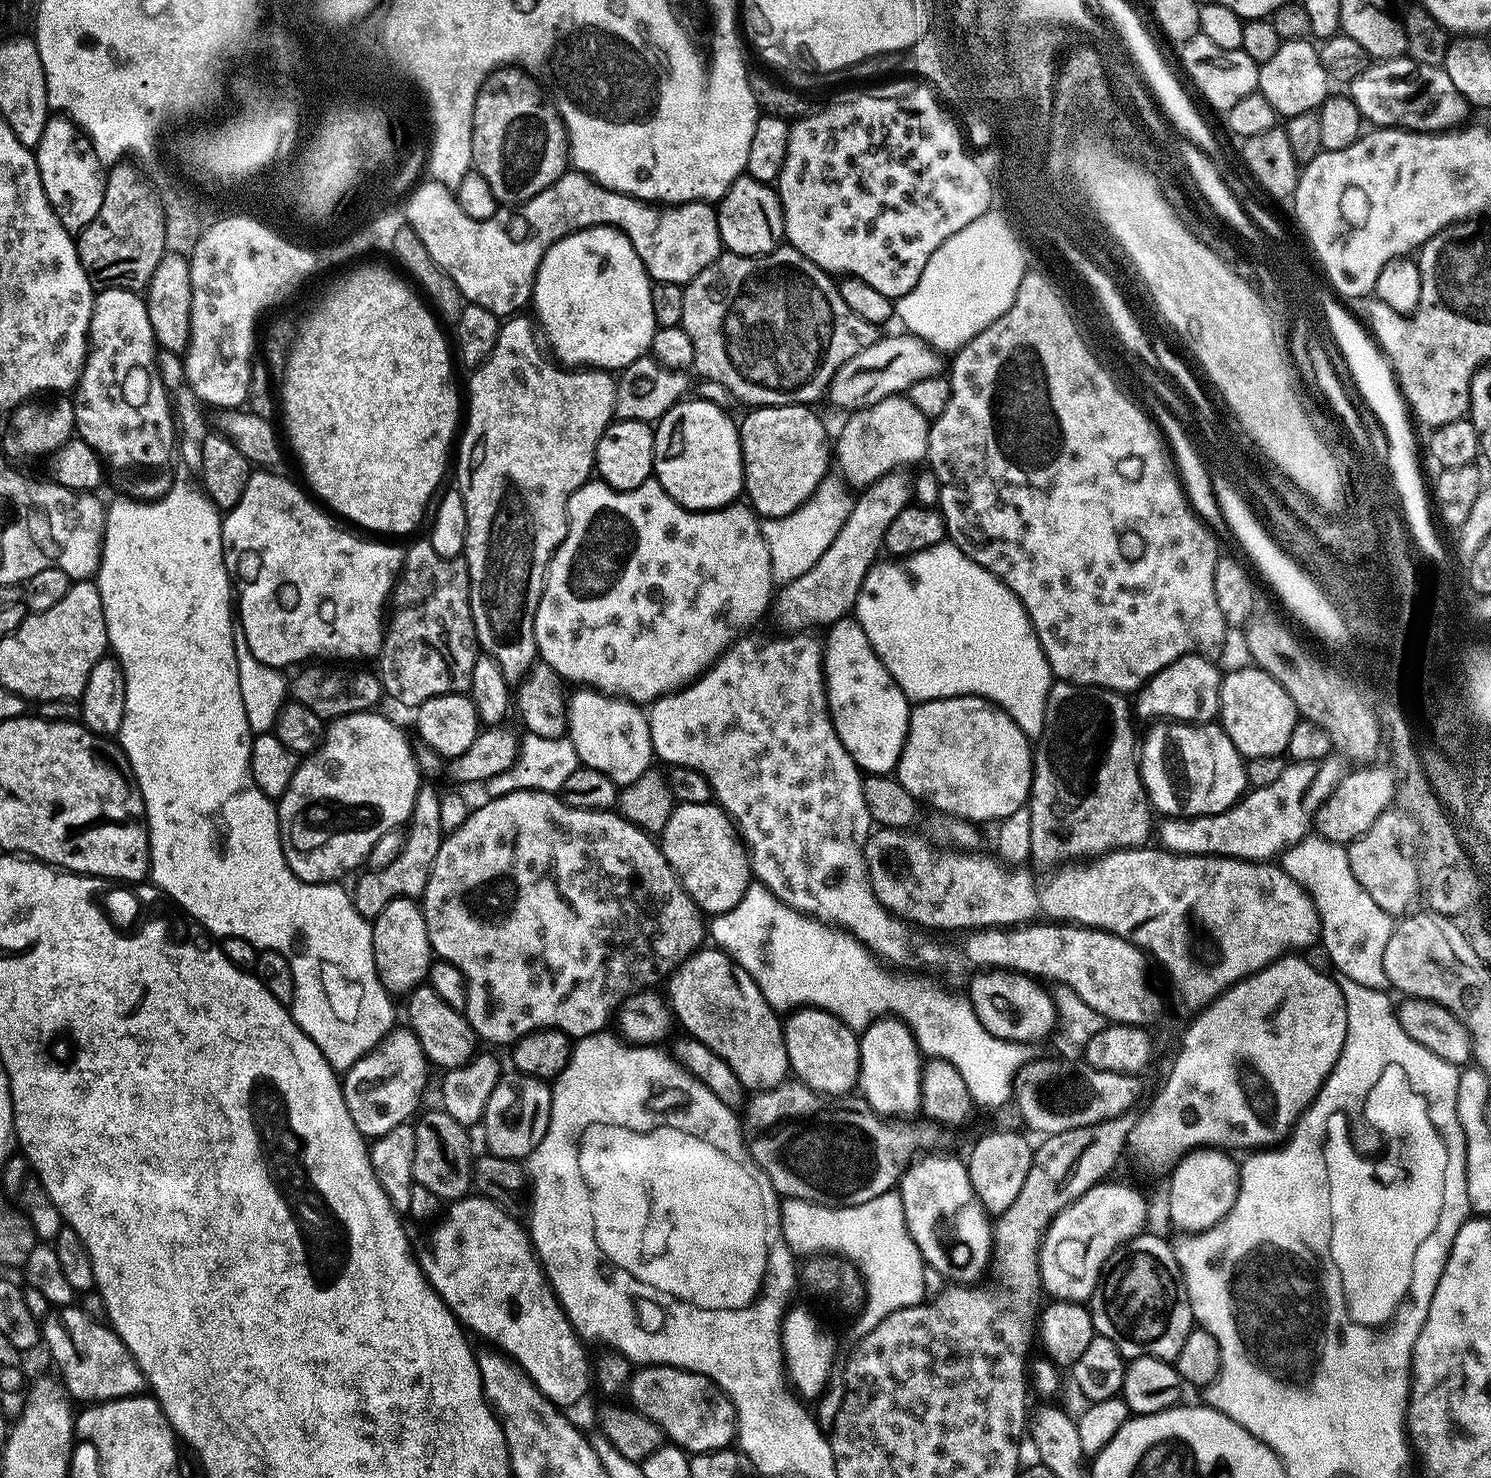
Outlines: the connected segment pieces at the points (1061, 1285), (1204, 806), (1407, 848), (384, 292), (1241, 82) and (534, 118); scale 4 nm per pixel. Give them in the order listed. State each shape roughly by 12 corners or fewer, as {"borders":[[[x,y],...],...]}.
{"borders":[[[1116,1178],[1054,1218],[1040,1247],[1052,1300],[1088,1302],[1145,1231],[1148,1200]],[[1156,722],[1138,744],[1161,817],[1213,816],[1249,791],[1216,722]],[[1378,817],[1347,845],[1354,878],[1390,917],[1421,895],[1415,821]],[[364,264],[309,310],[278,408],[307,487],[404,536],[462,420],[449,337]],[[1205,36],[1179,45],[1199,99],[1227,114],[1258,89],[1260,65]],[[493,75],[470,160],[497,205],[569,167],[568,132],[531,79]]]}

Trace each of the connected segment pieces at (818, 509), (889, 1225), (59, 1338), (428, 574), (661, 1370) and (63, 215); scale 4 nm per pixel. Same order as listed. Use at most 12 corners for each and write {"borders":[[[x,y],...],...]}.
{"borders":[[[829,474],[798,510],[761,519],[773,581],[826,554],[854,496]],[[899,1191],[845,1208],[785,1196],[793,1257],[853,1264],[866,1338],[925,1303],[926,1265]],[[56,1306],[42,1344],[73,1401],[139,1396],[122,1338],[80,1306]],[[407,545],[380,687],[409,710],[467,693],[468,563]],[[640,1366],[626,1396],[689,1454],[737,1439],[710,1377]],[[56,114],[34,151],[58,222],[80,233],[102,210],[106,172]]]}

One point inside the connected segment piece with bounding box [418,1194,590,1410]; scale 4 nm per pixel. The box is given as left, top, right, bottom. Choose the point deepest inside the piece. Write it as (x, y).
(479, 1259)

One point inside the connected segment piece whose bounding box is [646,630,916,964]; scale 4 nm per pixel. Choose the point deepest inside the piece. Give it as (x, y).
(756, 725)

